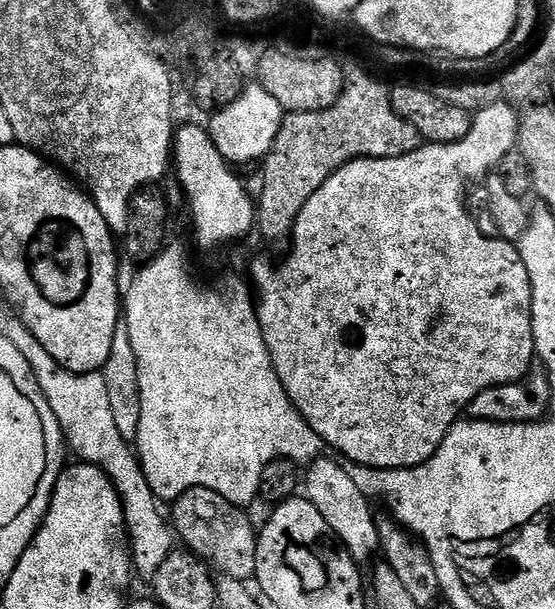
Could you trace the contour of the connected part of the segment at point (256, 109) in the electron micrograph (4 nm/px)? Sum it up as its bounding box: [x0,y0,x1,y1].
[207,84,286,162]

